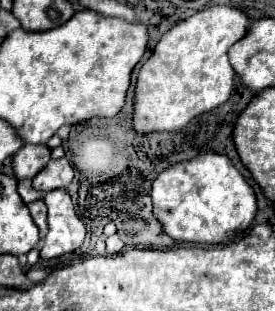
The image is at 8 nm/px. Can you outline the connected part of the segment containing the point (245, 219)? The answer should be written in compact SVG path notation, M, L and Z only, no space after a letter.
M202 153L190 161L182 161L164 169L152 183L150 189L152 211L160 221L164 233L172 237L176 243L222 243L228 241L234 233L246 231L256 215L256 197L246 179L238 173L238 169L230 163L226 155L218 153Z

